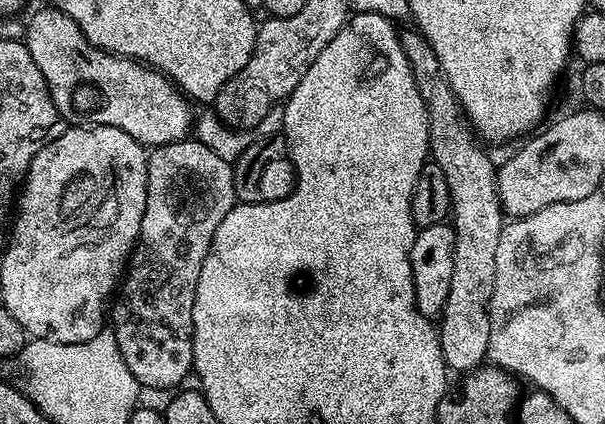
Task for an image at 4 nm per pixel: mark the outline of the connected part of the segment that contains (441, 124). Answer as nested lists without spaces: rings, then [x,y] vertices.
[[[418,29],[400,31],[402,53],[412,66],[414,85],[422,93],[422,105],[428,114],[428,150],[431,162],[442,169],[450,189],[450,222],[454,232],[454,273],[450,273],[450,293],[438,317],[442,357],[449,372],[476,370],[488,358],[490,317],[488,306],[494,293],[494,273],[498,273],[498,237],[506,222],[496,184],[497,164],[488,156],[489,148],[478,138],[472,122],[450,89],[450,81],[438,61],[438,53]]]

